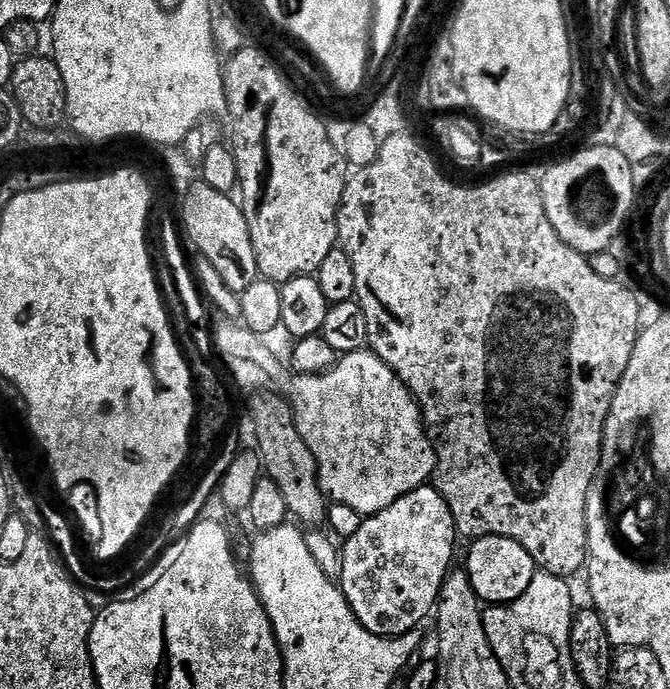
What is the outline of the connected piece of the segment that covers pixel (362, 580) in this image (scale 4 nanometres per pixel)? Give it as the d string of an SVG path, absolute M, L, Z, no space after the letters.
M435 486L416 488L410 494L398 498L386 510L367 517L358 534L343 541L341 574L338 587L354 610L355 617L364 629L379 636L402 636L413 632L427 617L433 615L444 588L444 579L453 571L452 555L456 552L458 533L456 523L450 514L450 506L442 498Z

